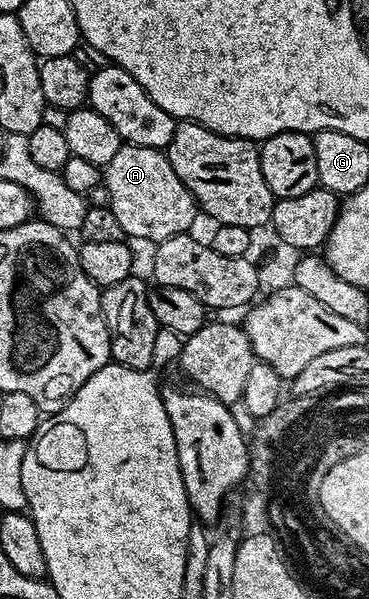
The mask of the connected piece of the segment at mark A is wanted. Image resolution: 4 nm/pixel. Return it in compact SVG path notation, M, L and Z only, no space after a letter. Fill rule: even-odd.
M121 143L118 154L114 154L114 158L103 165L102 187L108 192L107 211L114 214L118 226L122 226L125 237L128 238L133 236L136 240L159 242L171 236L183 236L198 217L196 199L192 197L190 190L186 190L182 178L174 174L174 166L170 166L167 155L158 148Z

